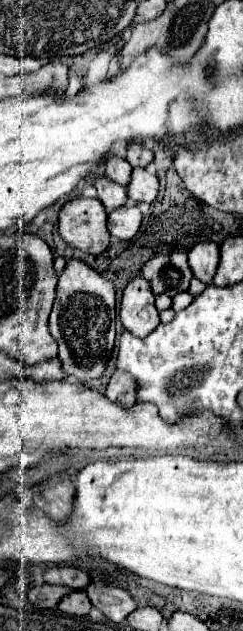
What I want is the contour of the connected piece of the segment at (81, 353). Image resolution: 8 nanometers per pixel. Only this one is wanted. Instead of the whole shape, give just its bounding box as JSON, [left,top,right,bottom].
[49,259,115,381]

